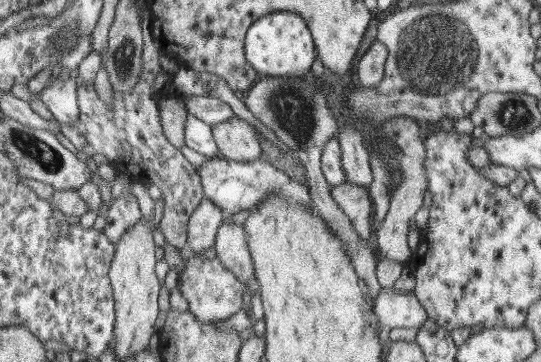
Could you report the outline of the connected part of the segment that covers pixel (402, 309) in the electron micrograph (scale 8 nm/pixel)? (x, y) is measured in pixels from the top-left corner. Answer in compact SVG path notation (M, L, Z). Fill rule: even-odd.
M382 288L379 297L373 300L372 306L382 327L389 327L390 329L418 328L421 330L428 319L425 308L421 302L419 302L417 297L415 297L412 293L406 295L405 292L395 290L394 288Z

